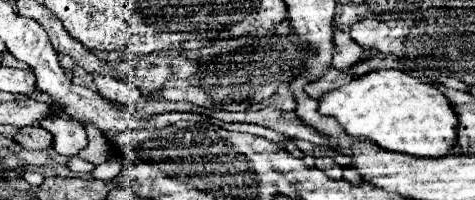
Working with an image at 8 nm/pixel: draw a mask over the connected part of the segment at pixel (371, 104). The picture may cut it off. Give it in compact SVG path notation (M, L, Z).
M392 68L368 72L364 76L354 78L350 84L328 92L320 98L320 114L334 116L350 136L366 138L386 150L420 158L444 158L450 154L450 148L454 148L458 140L458 114L454 112L450 100L446 100L446 96L436 86L424 84L418 78L412 78L410 74Z

